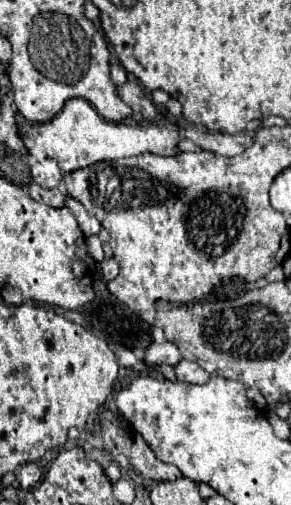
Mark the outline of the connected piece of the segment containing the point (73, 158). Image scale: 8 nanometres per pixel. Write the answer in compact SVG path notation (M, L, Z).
M71 98L63 110L49 122L21 126L21 138L27 146L27 152L35 160L55 158L61 172L71 172L77 168L91 166L103 160L119 160L137 154L157 154L157 156L175 156L181 150L177 148L173 132L161 122L139 122L139 124L123 124L123 122L107 122L97 110L83 98Z

